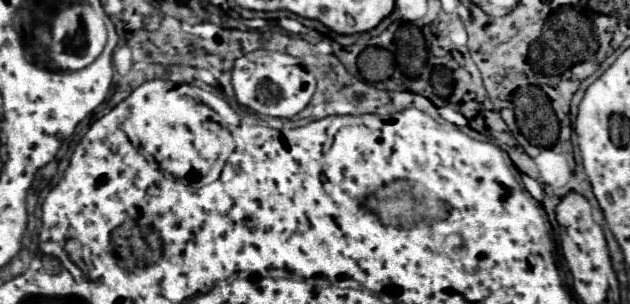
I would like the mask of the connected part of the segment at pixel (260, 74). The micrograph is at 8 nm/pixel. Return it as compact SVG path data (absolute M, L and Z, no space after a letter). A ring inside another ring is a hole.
M258 49L236 59L232 69L232 85L238 103L254 109L260 115L290 119L308 107L316 93L316 79L302 63L302 59L288 53Z

